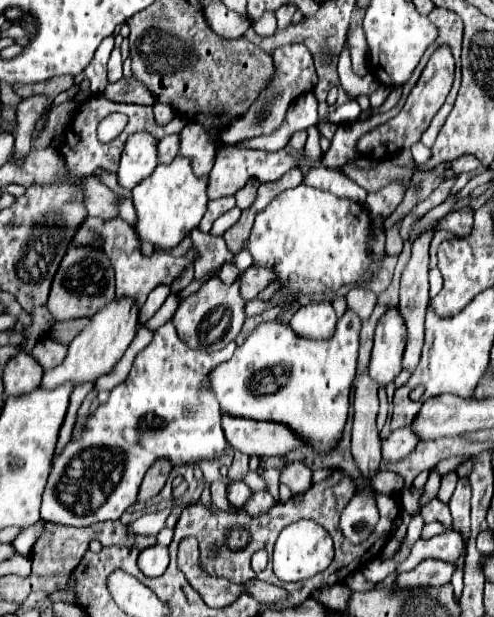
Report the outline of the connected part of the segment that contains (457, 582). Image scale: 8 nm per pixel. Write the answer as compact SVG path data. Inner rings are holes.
M461 557L461 559L457 561L457 571L455 571L453 579L451 579L453 593L455 593L455 601L459 601L459 597L461 597L461 591L463 591L463 561L465 561L465 557Z

